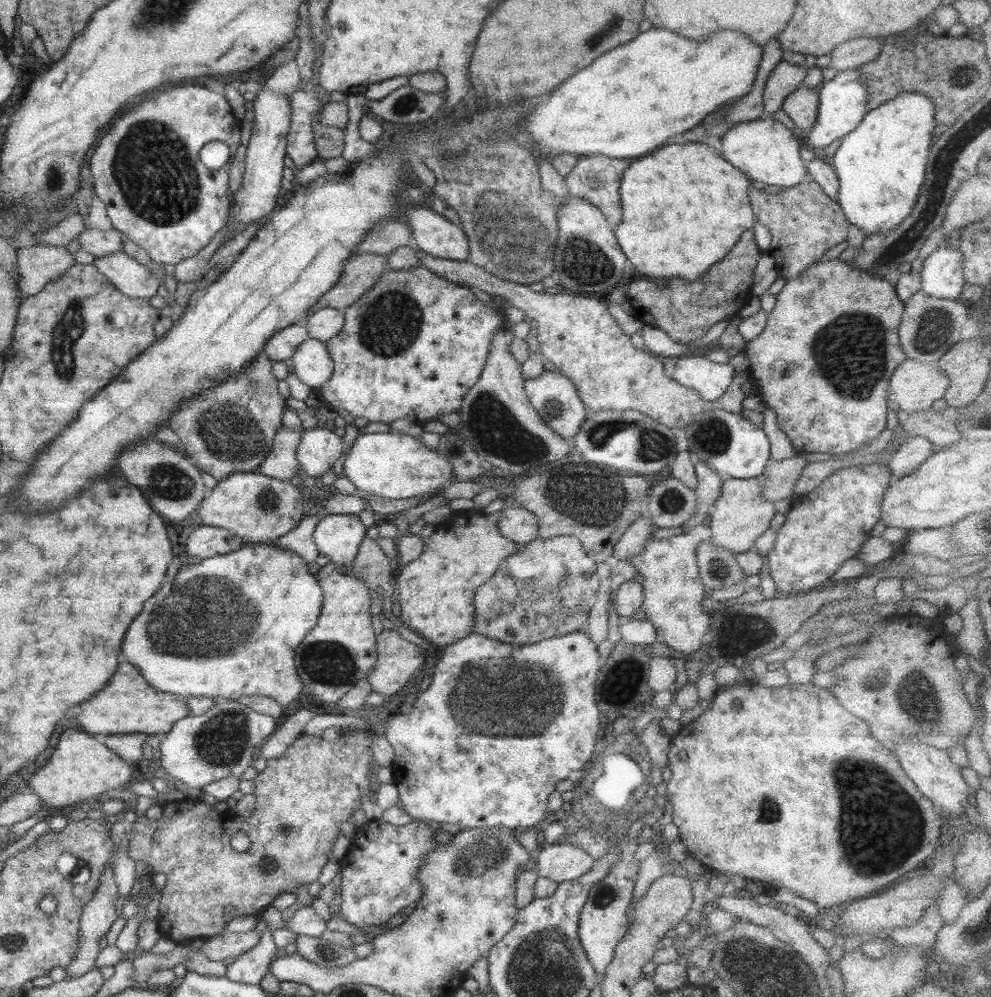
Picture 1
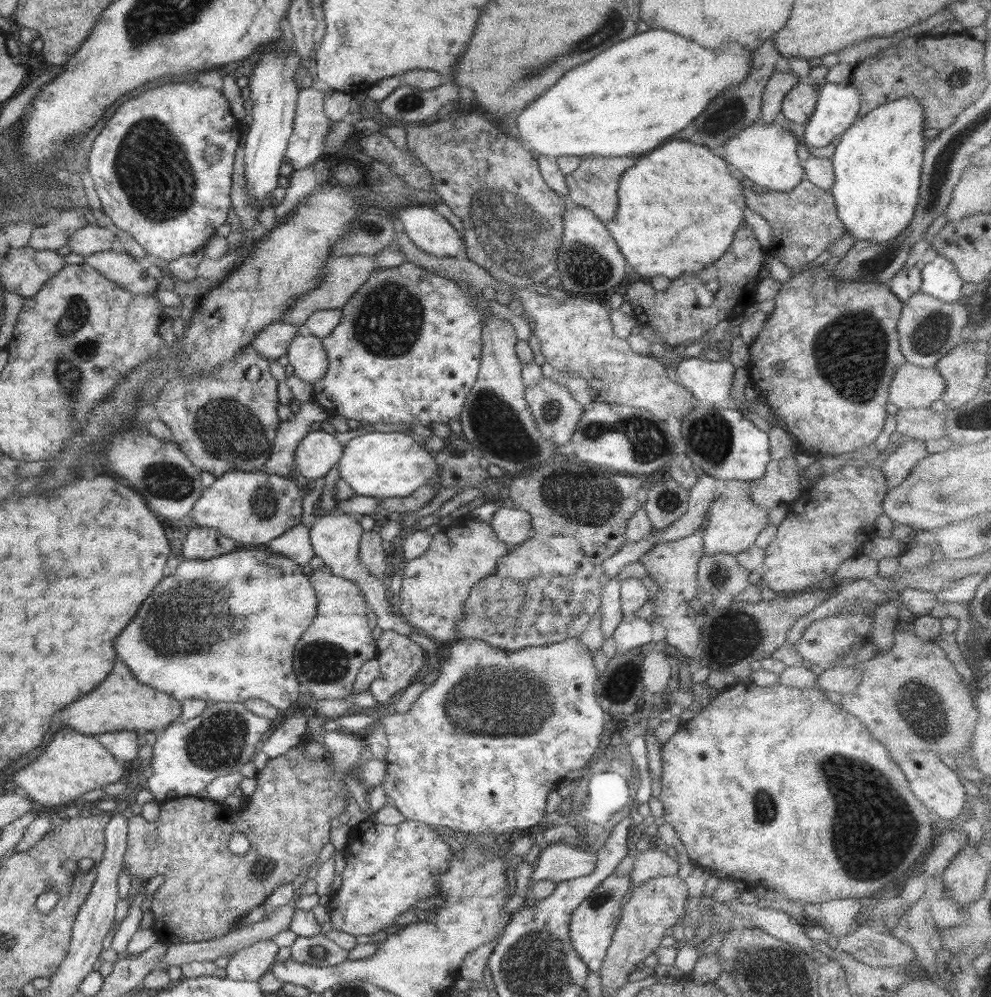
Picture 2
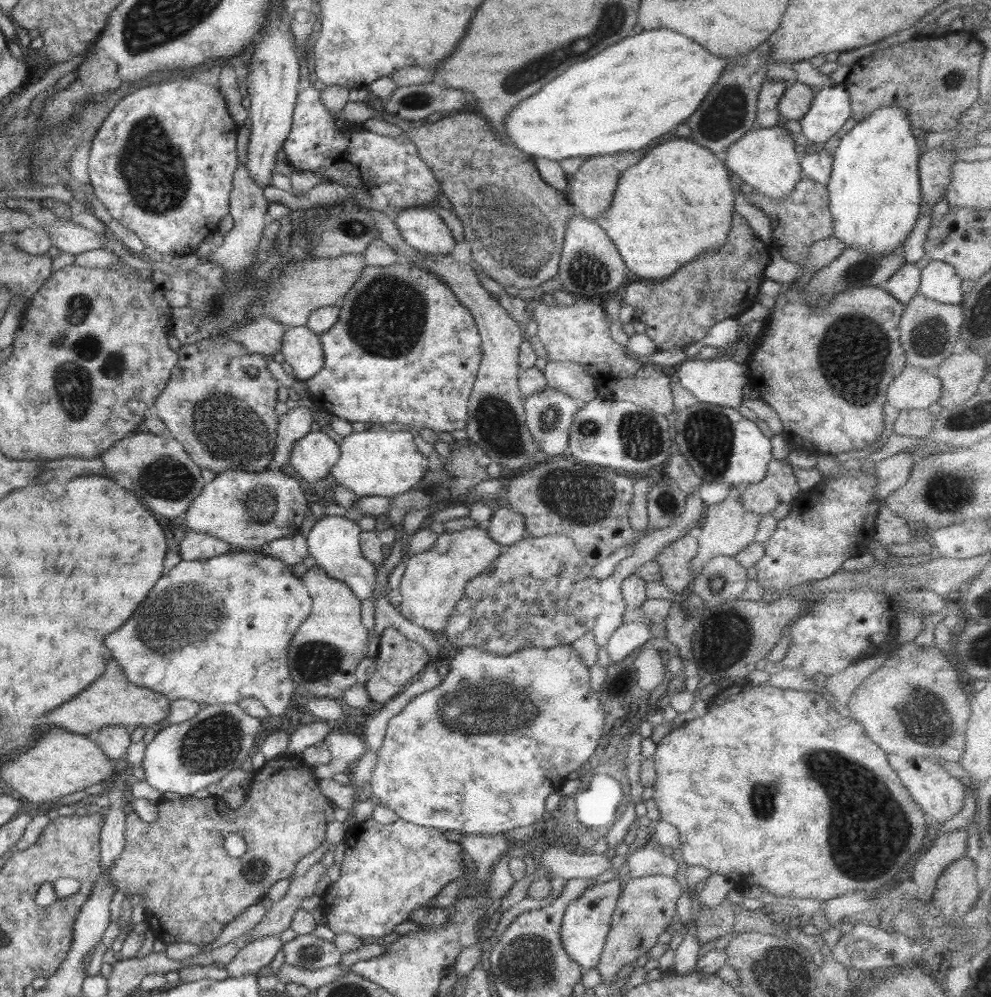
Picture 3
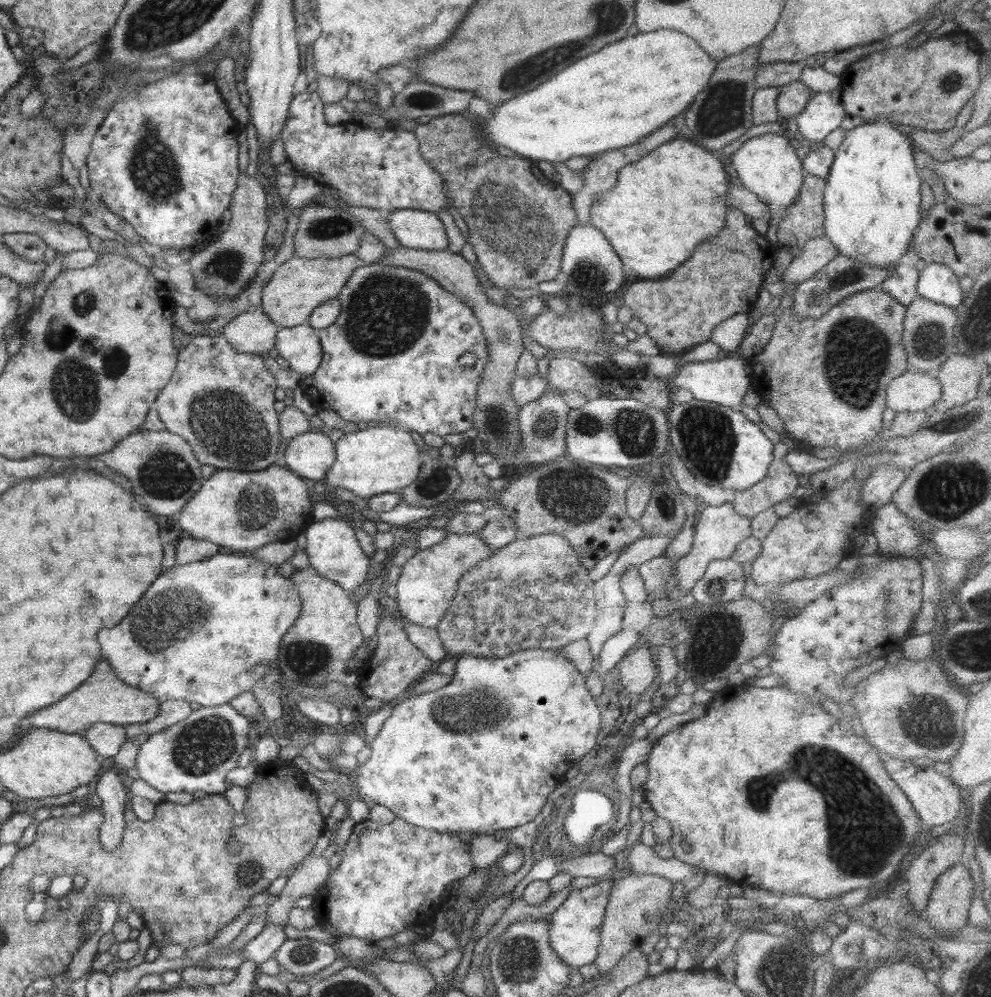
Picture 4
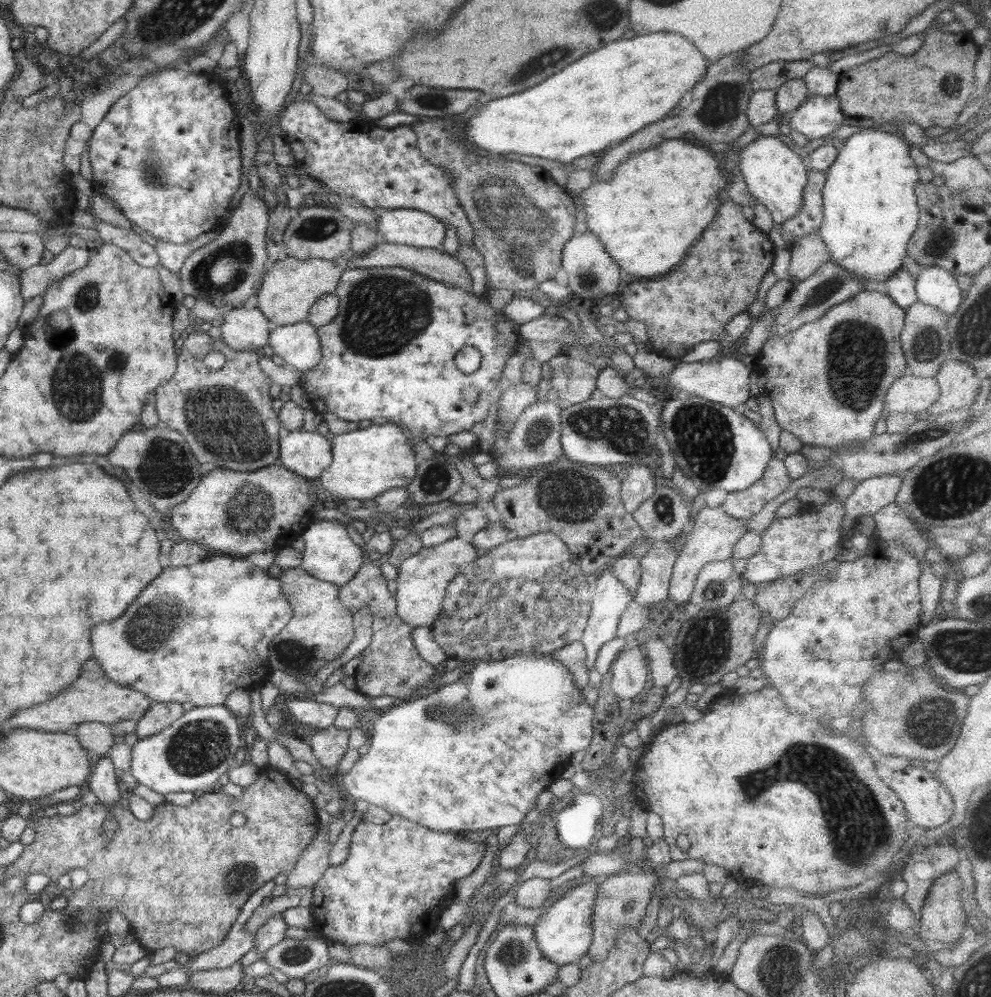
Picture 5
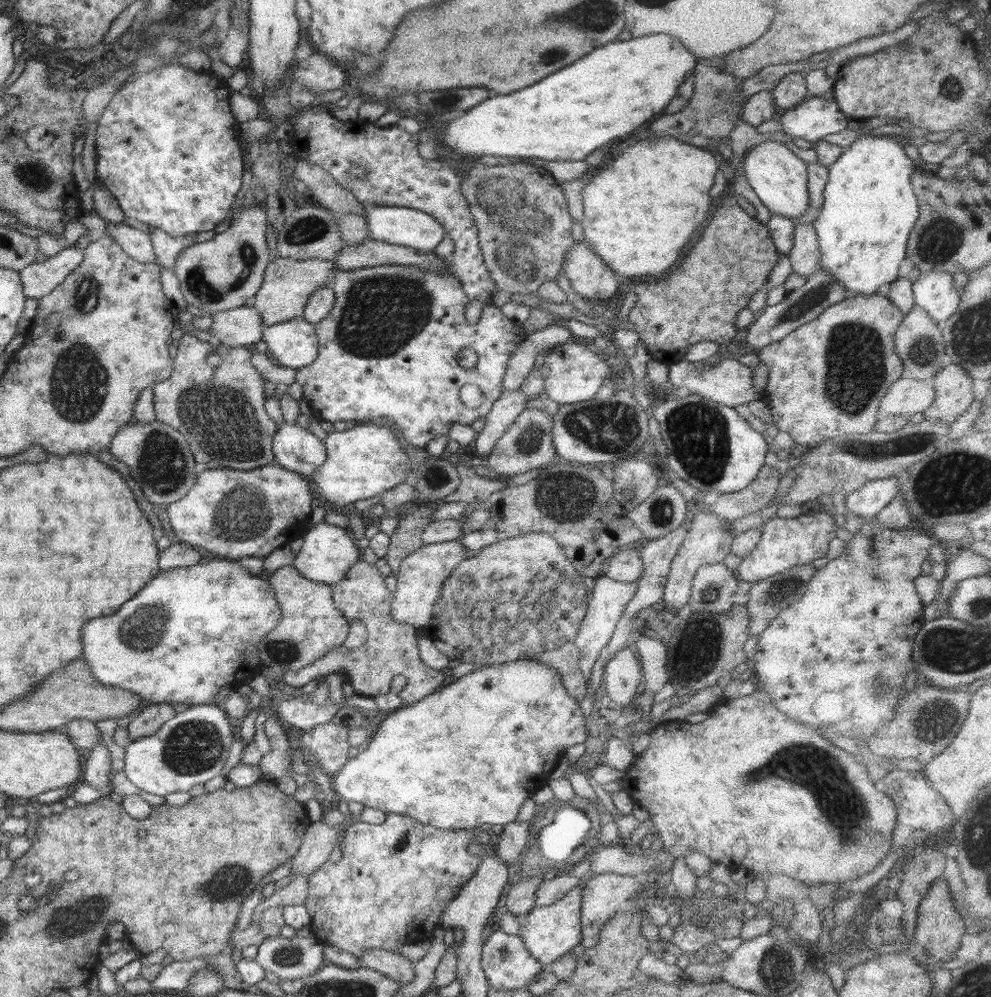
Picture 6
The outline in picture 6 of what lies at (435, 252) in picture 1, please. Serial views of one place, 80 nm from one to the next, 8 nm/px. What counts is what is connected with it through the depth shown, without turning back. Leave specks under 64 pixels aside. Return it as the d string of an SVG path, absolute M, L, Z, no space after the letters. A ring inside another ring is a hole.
M365 206L364 218L370 231L370 238L388 244L405 246L422 253L432 253L444 238L443 226L432 216L421 210L404 206Z

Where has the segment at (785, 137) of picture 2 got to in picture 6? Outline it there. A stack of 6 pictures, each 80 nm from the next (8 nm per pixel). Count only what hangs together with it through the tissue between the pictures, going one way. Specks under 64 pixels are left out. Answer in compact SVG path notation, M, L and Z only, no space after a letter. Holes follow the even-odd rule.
M774 140L763 141L750 147L739 162L752 190L770 212L799 219L809 209L807 165L786 145Z

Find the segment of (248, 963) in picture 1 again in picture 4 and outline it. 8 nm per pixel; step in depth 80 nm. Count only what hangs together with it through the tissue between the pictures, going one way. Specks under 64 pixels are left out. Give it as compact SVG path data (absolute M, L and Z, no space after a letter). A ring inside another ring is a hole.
M267 925L257 937L243 947L241 950L242 960L251 960L256 965L262 964L275 956L276 951L286 939L284 927Z

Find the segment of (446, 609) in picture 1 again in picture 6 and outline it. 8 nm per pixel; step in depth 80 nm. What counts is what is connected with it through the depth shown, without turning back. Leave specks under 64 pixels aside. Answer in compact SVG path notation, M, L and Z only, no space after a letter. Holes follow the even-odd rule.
M456 539L450 542L423 544L404 558L395 574L397 587L393 592L391 604L392 618L406 626L425 627L432 618L433 608L435 608L436 599L440 596L442 585L457 564L466 560L467 557L467 550L461 540Z

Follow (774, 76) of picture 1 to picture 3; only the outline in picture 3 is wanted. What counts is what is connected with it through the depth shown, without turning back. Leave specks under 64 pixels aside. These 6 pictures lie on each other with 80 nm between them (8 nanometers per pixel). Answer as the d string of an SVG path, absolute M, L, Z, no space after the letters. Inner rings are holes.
M769 80L762 83L757 98L756 118L757 126L774 127L777 124L780 98L787 89L788 83L783 80Z

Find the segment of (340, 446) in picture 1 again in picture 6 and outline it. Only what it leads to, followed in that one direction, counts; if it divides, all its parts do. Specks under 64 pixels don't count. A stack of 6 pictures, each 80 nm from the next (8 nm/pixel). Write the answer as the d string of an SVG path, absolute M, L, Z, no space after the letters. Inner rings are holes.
M290 422L276 428L272 450L275 464L304 476L315 474L327 457L323 440Z

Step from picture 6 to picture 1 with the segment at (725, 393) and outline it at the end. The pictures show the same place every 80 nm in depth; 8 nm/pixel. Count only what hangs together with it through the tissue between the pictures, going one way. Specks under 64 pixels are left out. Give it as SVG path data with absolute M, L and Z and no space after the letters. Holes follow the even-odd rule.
M701 351L680 356L674 364L672 378L682 386L689 386L697 391L706 402L718 401L732 384L734 367L711 362Z

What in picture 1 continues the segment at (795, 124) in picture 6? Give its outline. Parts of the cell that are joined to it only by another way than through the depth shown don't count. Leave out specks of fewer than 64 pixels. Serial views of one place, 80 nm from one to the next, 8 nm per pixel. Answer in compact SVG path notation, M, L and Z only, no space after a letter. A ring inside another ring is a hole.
M858 69L839 71L832 80L822 82L817 91L819 93L819 109L816 124L810 130L808 142L816 151L826 148L834 140L842 139L852 132L867 113L869 101L867 86L863 83L861 72Z

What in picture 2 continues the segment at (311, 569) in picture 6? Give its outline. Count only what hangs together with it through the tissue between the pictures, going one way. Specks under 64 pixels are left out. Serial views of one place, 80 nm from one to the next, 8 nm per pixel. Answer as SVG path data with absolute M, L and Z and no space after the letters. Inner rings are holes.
M345 513L336 514L336 516L324 515L317 518L316 522L309 528L310 542L315 552L315 556L322 558L324 564L336 576L347 578L355 582L366 599L367 606L373 610L377 618L377 626L383 631L394 630L398 634L411 636L414 634L423 635L418 628L408 624L401 616L394 614L391 609L392 605L388 603L389 595L385 591L381 580L369 573L369 570L361 563L359 559L359 542L363 533L361 524Z

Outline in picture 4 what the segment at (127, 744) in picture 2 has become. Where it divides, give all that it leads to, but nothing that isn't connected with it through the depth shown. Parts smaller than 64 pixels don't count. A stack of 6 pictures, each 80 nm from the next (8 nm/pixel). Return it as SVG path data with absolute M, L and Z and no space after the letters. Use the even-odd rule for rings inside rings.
M96 722L87 728L83 737L107 762L112 761L118 754L120 746L128 740L123 726L101 722Z

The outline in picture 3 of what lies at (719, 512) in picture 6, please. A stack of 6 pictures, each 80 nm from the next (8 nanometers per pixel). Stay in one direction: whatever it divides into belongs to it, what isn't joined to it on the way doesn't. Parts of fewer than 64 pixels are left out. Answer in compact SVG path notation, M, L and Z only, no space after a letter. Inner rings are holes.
M772 459L767 466L768 472L757 483L738 486L744 508L752 514L762 516L772 512L779 504L792 504L802 493L792 472L793 465L788 459Z

